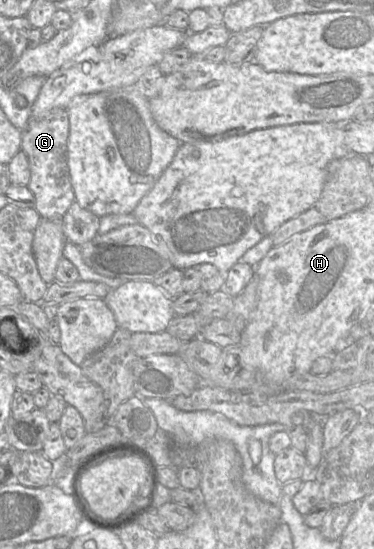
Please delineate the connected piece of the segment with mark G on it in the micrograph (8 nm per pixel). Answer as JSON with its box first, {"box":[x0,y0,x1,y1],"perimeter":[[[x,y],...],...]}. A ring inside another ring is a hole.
{"box":[20,108,75,219],"perimeter":[[[54,108],[40,119],[30,119],[22,131],[20,150],[27,155],[30,168],[27,187],[33,193],[35,209],[43,219],[61,219],[75,201],[68,168],[68,137],[69,117],[65,108]]]}

